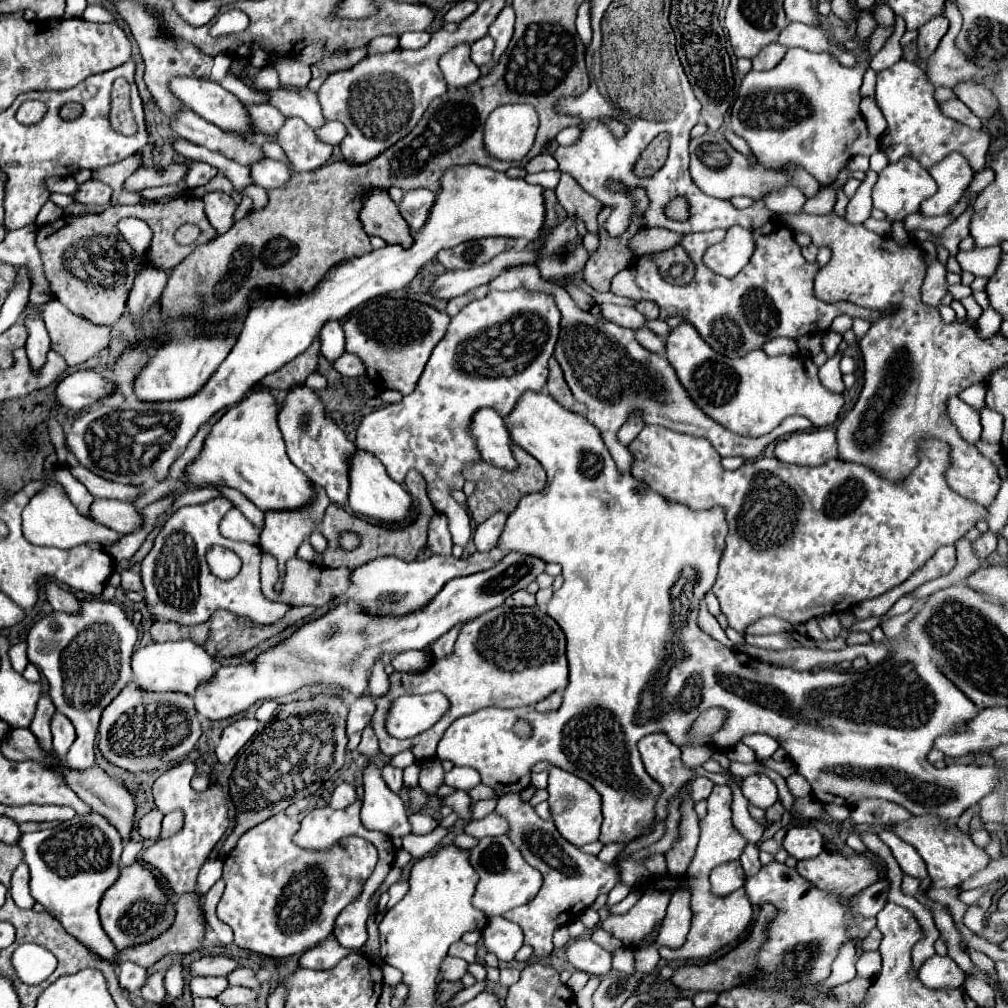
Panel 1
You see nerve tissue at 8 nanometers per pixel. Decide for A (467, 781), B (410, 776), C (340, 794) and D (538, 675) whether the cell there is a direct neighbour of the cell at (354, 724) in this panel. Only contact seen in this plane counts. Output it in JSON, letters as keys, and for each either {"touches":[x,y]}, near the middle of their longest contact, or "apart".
{"A":"apart","B":"apart","C":"apart","D":{"touches":[373,711]}}

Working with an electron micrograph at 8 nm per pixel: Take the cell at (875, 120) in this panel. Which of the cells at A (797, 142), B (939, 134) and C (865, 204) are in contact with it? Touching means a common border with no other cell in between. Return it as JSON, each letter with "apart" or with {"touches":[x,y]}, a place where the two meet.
{"A":{"touches":[865,121]},"B":{"touches":[883,116]},"C":"apart"}

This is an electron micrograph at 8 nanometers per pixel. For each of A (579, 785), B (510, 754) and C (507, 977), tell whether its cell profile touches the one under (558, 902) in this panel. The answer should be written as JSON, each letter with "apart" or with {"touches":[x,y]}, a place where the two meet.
{"A":{"touches":[563,836]},"B":{"touches":[509,793]},"C":"apart"}

